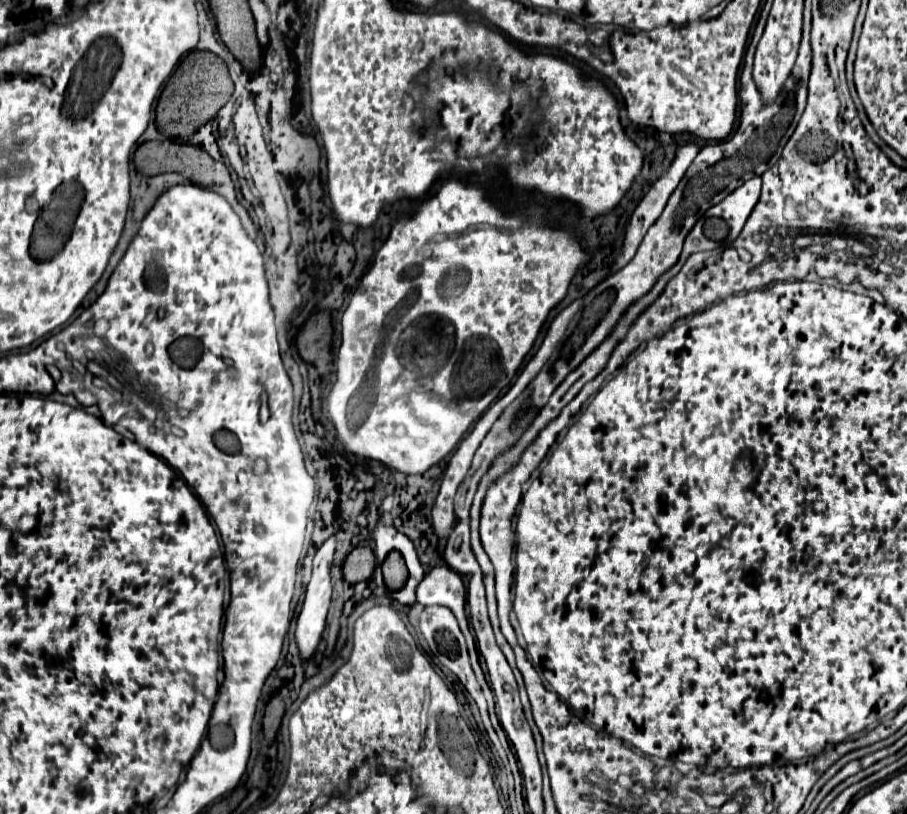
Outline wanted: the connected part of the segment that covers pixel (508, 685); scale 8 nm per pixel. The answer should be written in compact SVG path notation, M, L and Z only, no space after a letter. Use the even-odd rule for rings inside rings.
M485 621L475 629L475 637L477 637L477 649L485 659L487 665L487 673L489 673L489 685L493 689L493 693L509 693L509 689L513 689L515 677L513 671L503 655L503 651L499 649L499 645L495 643L495 635L491 631L491 625Z

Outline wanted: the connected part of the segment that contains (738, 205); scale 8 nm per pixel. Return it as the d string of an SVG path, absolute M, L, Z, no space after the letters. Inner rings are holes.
M761 177L749 179L745 185L727 195L719 205L711 209L711 217L723 217L733 227L733 239L741 233L747 217L757 205L761 195Z

